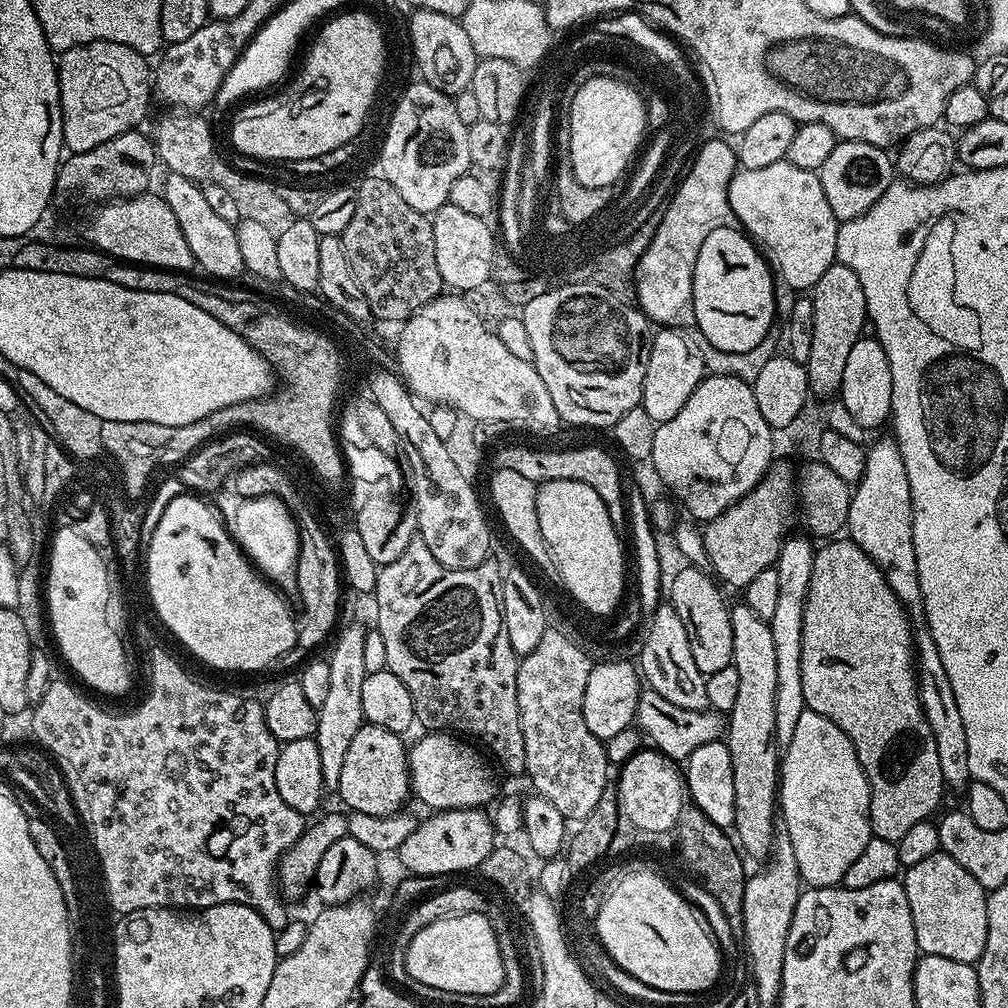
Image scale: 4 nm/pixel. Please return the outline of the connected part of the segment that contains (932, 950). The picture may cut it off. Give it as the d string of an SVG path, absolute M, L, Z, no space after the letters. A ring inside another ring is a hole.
M939 851L907 868L902 883L906 902L910 902L910 918L914 918L914 934L921 953L975 965L986 946L988 892L973 874L947 853Z

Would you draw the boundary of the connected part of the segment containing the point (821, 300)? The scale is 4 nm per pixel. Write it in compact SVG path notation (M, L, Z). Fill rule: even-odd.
M839 262L832 264L818 278L818 282L810 290L812 309L814 310L814 330L810 342L810 358L807 362L808 391L813 397L835 397L842 386L842 373L846 370L846 361L854 342L862 339L860 332L866 328L868 307L866 294L862 294L862 282L858 282L858 274L850 270L850 266Z

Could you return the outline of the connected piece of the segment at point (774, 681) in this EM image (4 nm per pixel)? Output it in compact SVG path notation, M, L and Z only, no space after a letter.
M743 602L733 603L728 613L730 626L734 630L732 664L738 670L740 679L734 710L726 716L726 743L730 750L730 762L734 766L734 810L736 811L734 836L749 857L752 855L764 858L772 851L772 836L776 833L778 785L782 763L781 753L776 751L774 742L774 690L778 690L778 661L774 655L774 634L770 630L768 621L758 618L758 614L754 614L754 610L750 610L750 606Z

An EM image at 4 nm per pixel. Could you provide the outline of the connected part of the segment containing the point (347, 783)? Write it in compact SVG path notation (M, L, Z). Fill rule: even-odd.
M367 722L360 727L358 734L354 734L354 739L350 742L350 750L342 765L342 778L338 789L338 795L344 799L345 809L362 814L389 816L401 811L407 805L404 803L410 800L412 778L408 775L408 748L400 740L403 739L397 733Z

